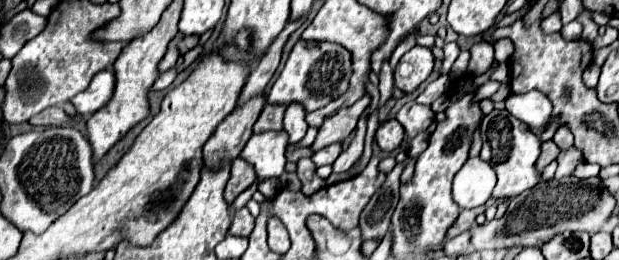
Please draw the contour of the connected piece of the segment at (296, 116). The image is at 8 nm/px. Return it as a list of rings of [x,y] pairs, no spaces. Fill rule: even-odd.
[[[291,103],[291,107],[287,107],[283,118],[283,129],[285,129],[287,135],[289,135],[289,145],[299,143],[299,141],[305,137],[307,127],[309,127],[309,125],[305,123],[303,107]]]

